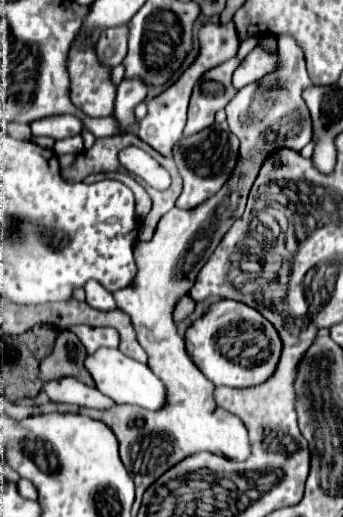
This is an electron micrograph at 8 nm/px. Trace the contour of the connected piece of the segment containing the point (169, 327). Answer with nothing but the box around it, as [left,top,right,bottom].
[52,35,314,499]

